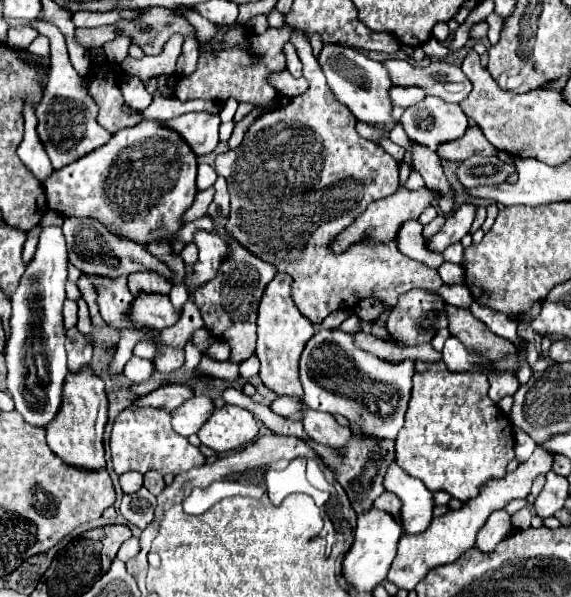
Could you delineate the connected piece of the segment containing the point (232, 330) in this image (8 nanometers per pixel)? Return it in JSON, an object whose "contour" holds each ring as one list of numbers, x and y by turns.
{"contour":[[219,176,215,182,215,196,213,196,213,202,209,204,207,216,215,224,215,234,221,234,223,240,229,244,229,254,223,260,223,264,219,266,219,272,215,274,215,278,195,290,189,290,189,298,197,304,201,318,203,318,205,326,209,328,209,332,217,340,223,340,231,346,229,360,239,364,255,352,255,320,257,320,259,300,263,296,265,286,271,282,271,278,277,274,277,270,275,270,275,266,259,260,255,254,251,254,247,248,243,248,239,242,235,242,235,238,229,232,225,232,229,212,231,212,231,206,229,206,227,184]]}

